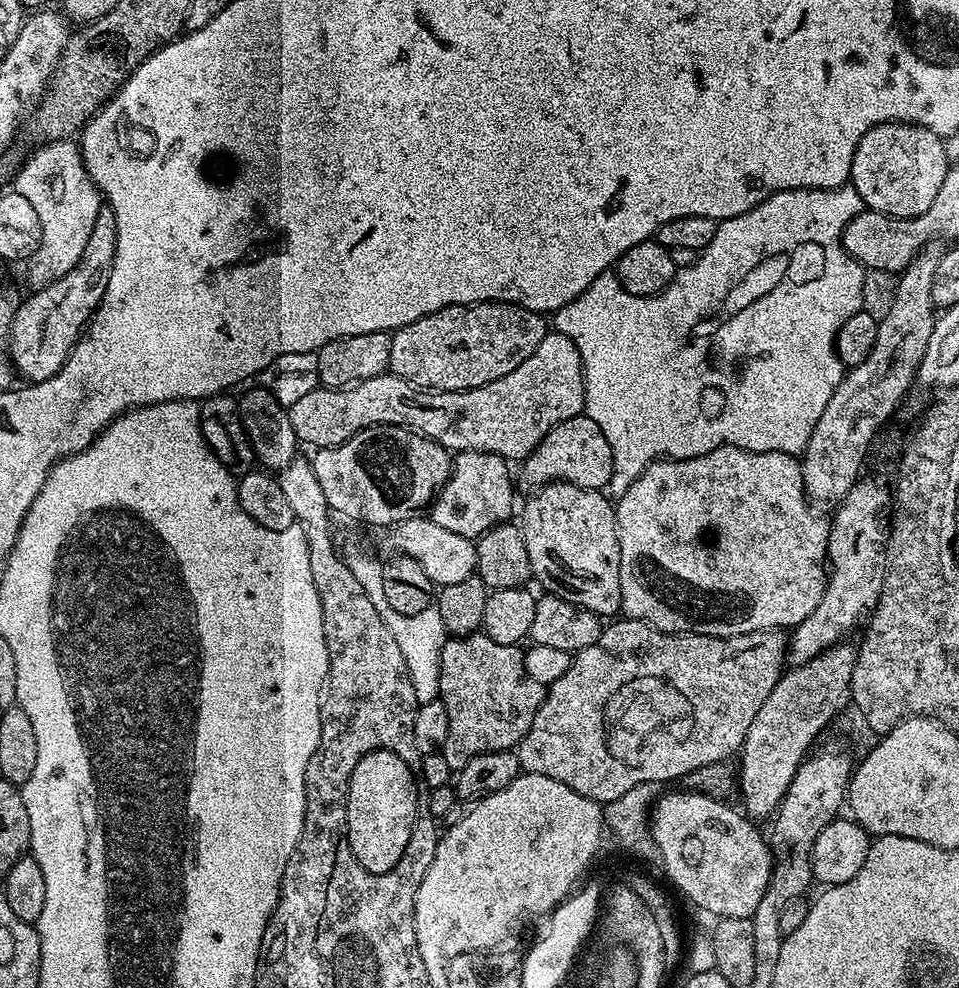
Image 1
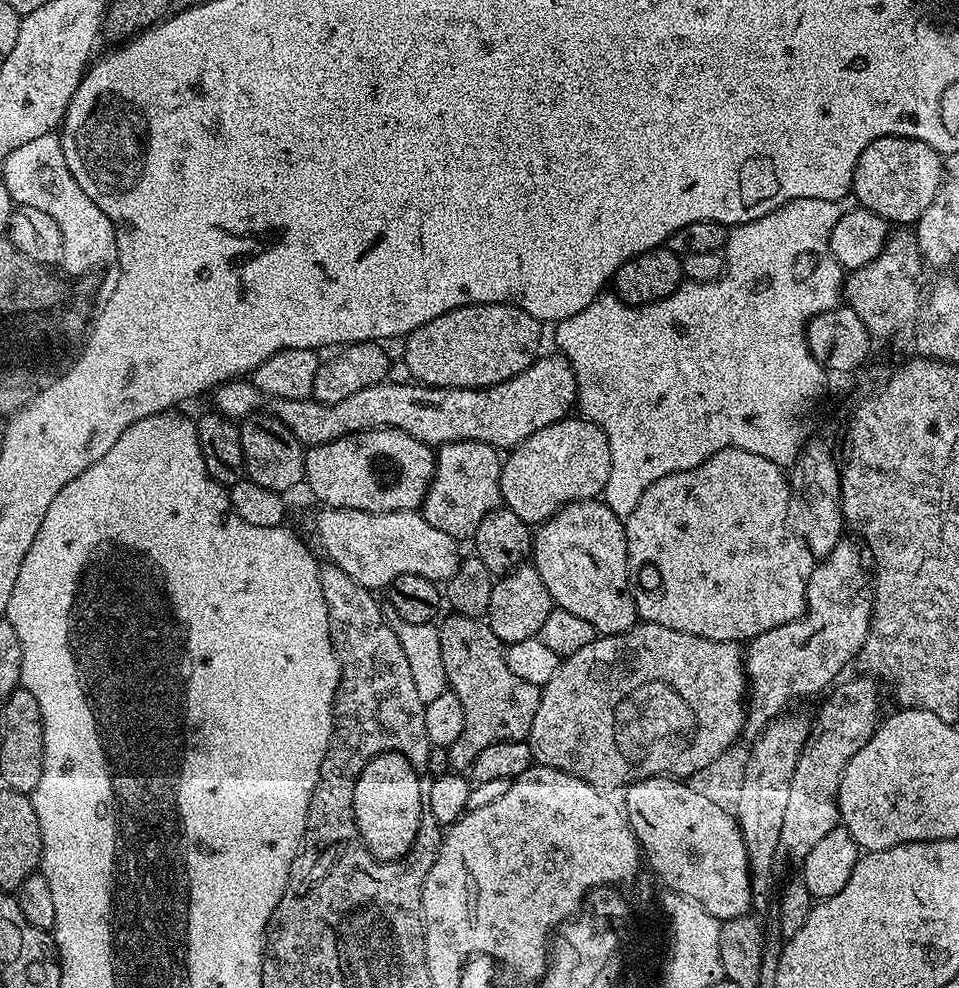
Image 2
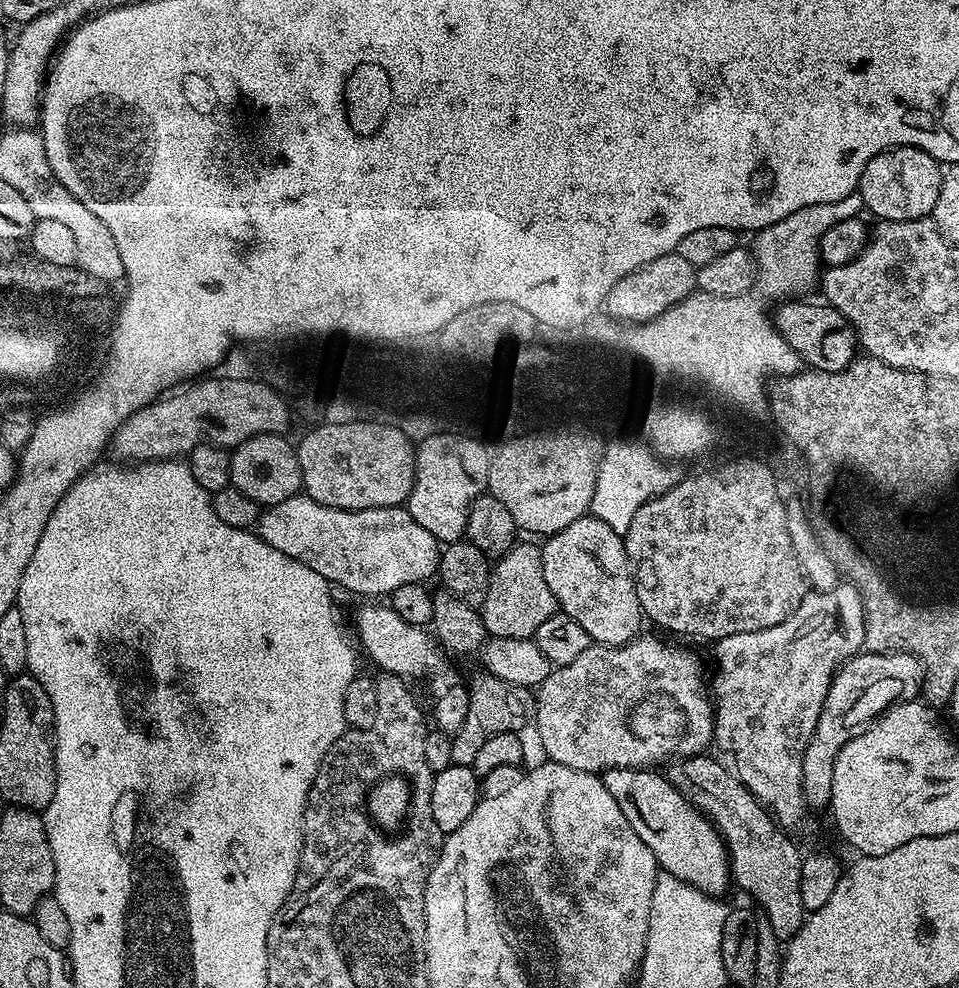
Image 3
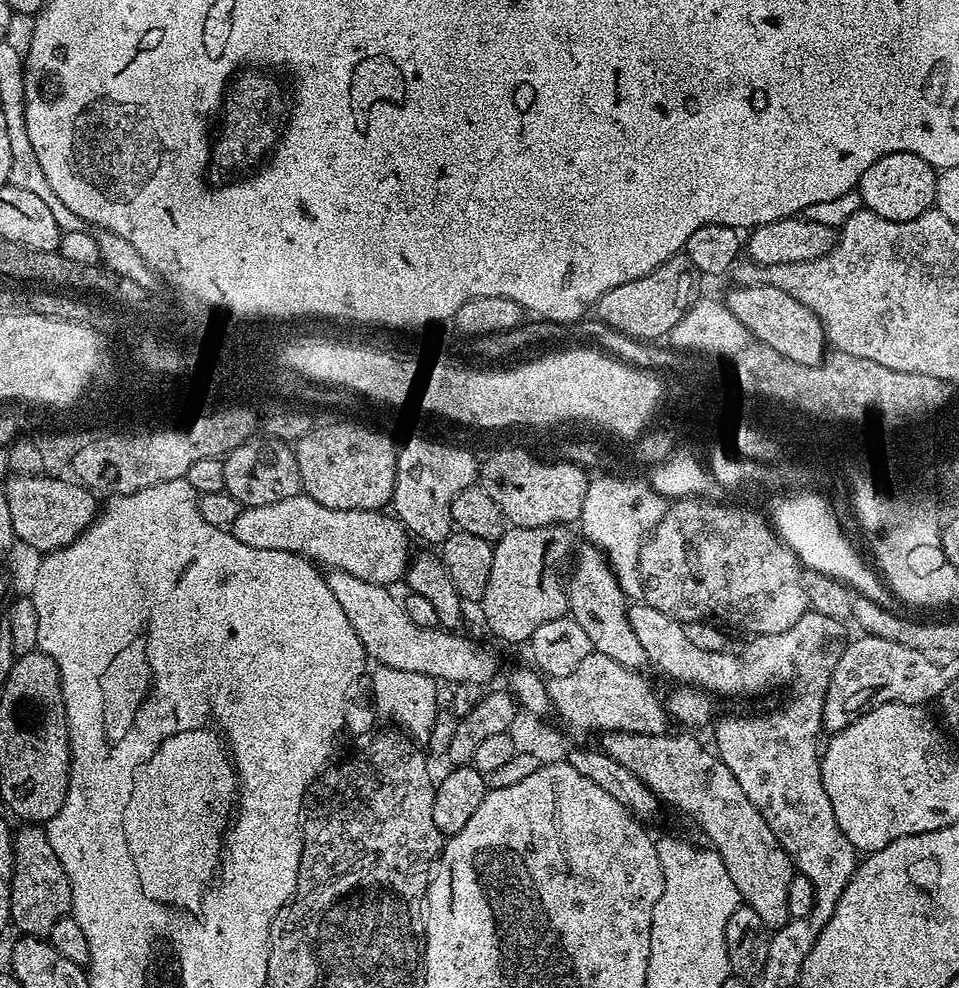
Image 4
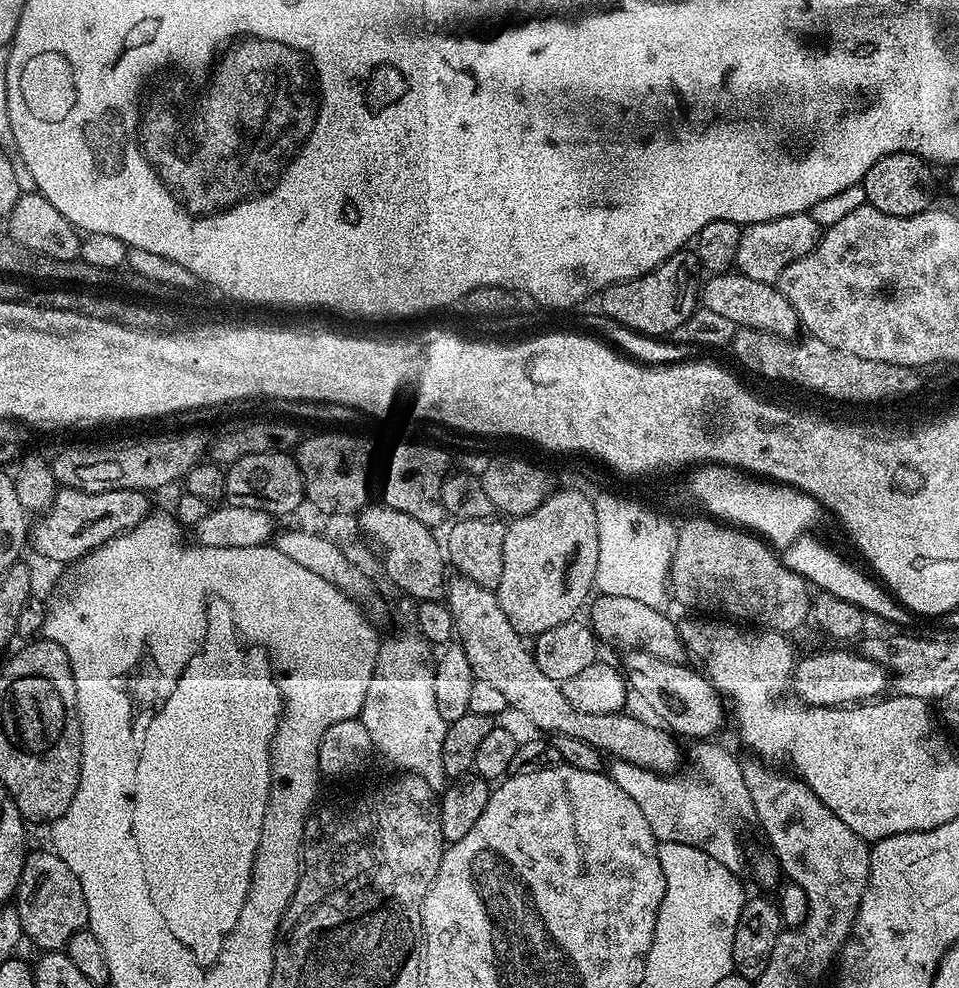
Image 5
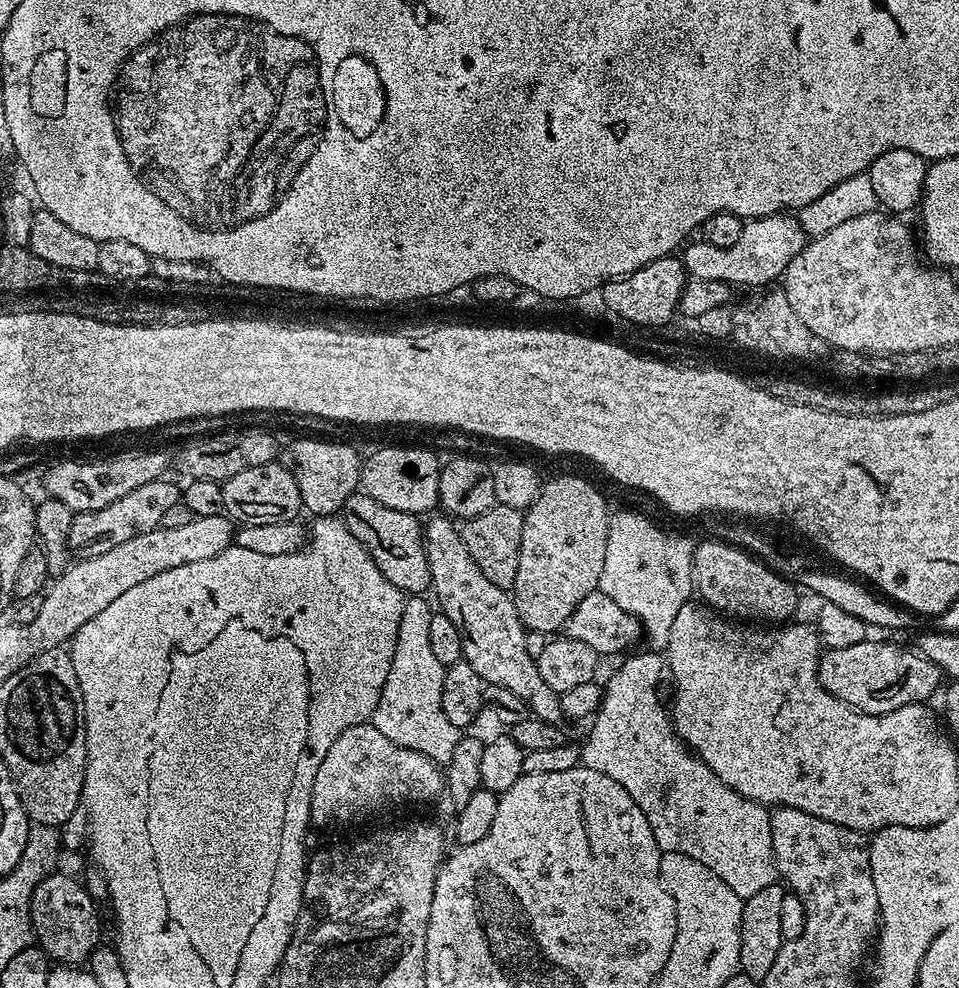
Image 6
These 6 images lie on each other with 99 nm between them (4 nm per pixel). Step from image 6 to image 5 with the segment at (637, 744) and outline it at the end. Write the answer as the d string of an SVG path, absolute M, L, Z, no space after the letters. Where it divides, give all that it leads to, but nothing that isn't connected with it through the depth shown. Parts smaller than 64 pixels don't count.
M698 740L691 745L692 749L687 749L686 756L692 759L692 772L688 772L685 776L681 774L661 774L658 772L651 772L642 766L634 766L625 760L612 760L607 765L607 775L612 777L614 782L618 782L618 786L622 786L622 790L626 790L626 794L630 794L630 798L634 798L634 803L637 804L638 810L642 810L642 815L646 817L646 822L650 822L650 830L656 836L659 842L682 842L682 846L694 846L694 850L702 850L706 854L710 854L710 858L714 858L714 862L722 862L722 866L726 866L734 874L739 873L739 868L744 864L744 848L740 845L740 823L743 820L751 821L753 819L752 803L750 802L750 792L746 790L746 780L742 778L742 764L741 761L736 761L726 749L720 744L712 744L716 742L709 742L708 740Z

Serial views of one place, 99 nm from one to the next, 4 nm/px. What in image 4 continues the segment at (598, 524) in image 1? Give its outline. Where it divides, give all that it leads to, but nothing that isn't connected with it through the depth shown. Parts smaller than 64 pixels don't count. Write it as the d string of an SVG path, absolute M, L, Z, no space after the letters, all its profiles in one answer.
M584 546L580 553L577 551L576 565L572 568L572 576L567 581L568 590L568 612L572 619L578 622L578 626L582 626L582 630L586 630L586 634L590 637L593 649L602 654L606 654L606 658L614 658L614 662L622 662L622 666L627 668L643 669L648 664L648 655L646 650L642 650L642 642L638 642L634 629L630 626L630 618L628 617L629 597L625 596L624 590L620 585L616 572L612 565L608 563L605 553L601 552L595 546Z

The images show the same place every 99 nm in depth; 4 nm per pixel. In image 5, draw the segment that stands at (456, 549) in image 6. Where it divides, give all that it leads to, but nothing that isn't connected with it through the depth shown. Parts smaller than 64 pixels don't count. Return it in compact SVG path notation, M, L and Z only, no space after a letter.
M456 574L453 577L446 584L446 603L454 618L455 639L469 659L475 679L499 690L513 713L516 711L522 719L529 720L540 731L537 733L578 738L578 742L594 746L612 760L625 760L661 774L672 774L679 769L676 767L680 764L680 756L682 760L682 748L680 752L673 733L655 723L647 724L636 716L624 716L623 711L590 714L572 707L561 681L546 678L546 674L538 670L538 662L529 645L528 648L524 645L527 643L516 633L514 626L510 626L506 614L502 614L495 591L478 586L478 582L470 582L465 576Z

